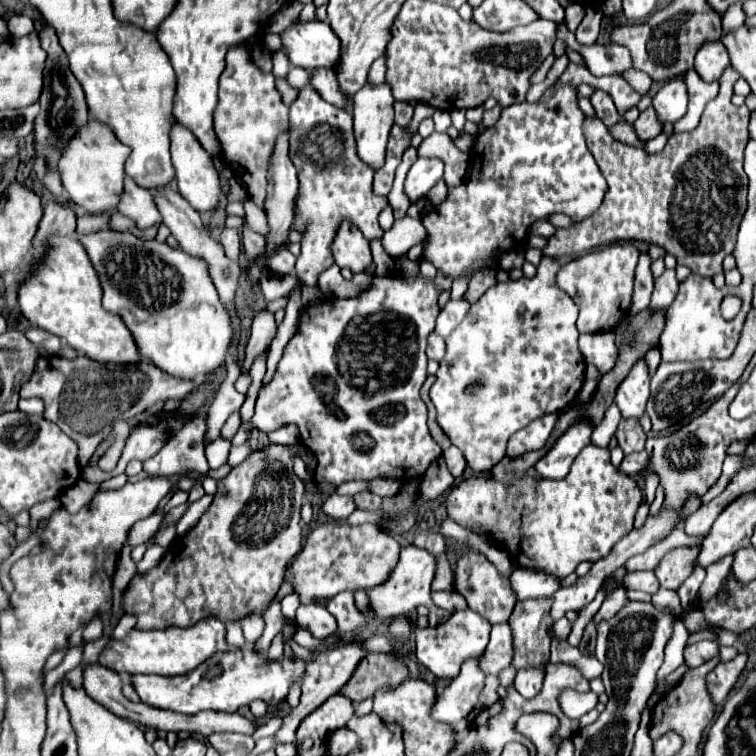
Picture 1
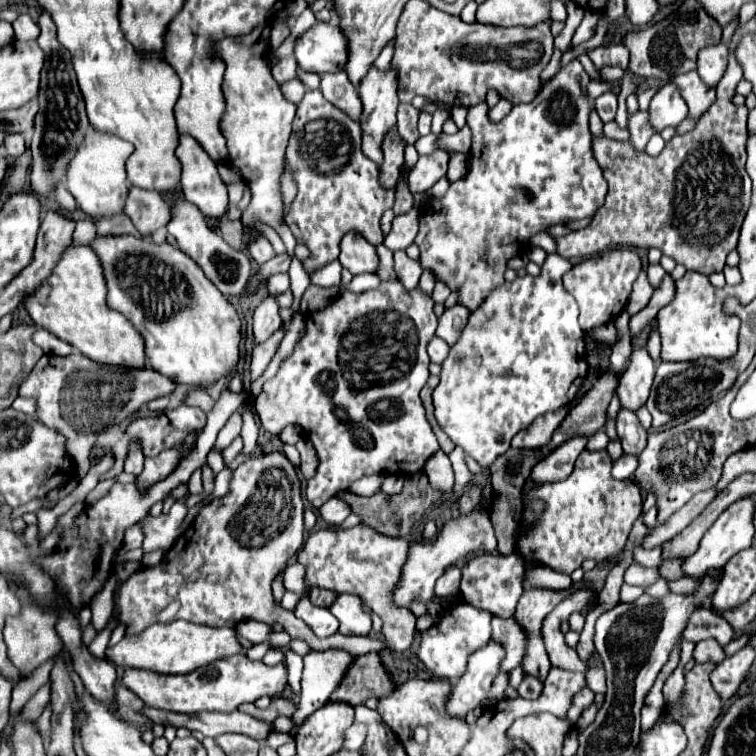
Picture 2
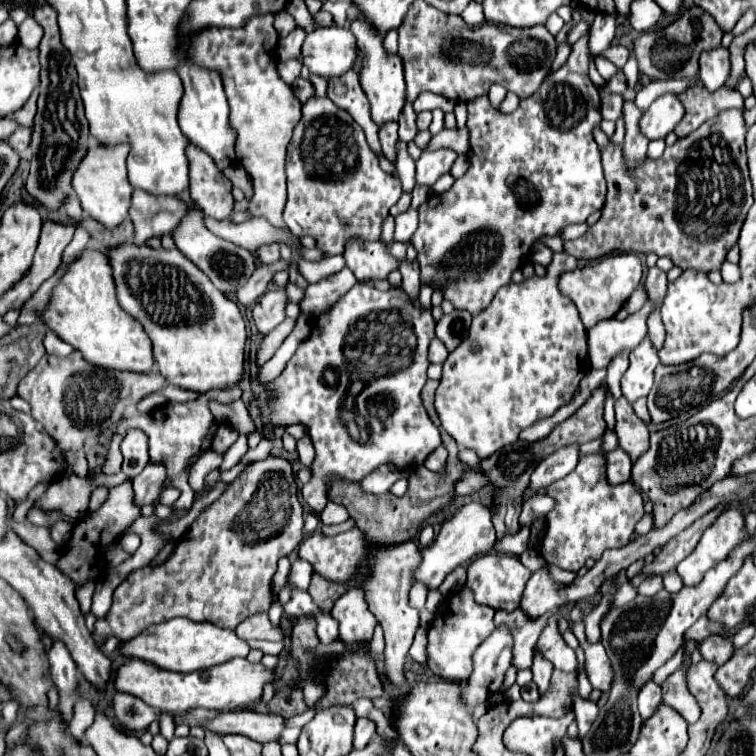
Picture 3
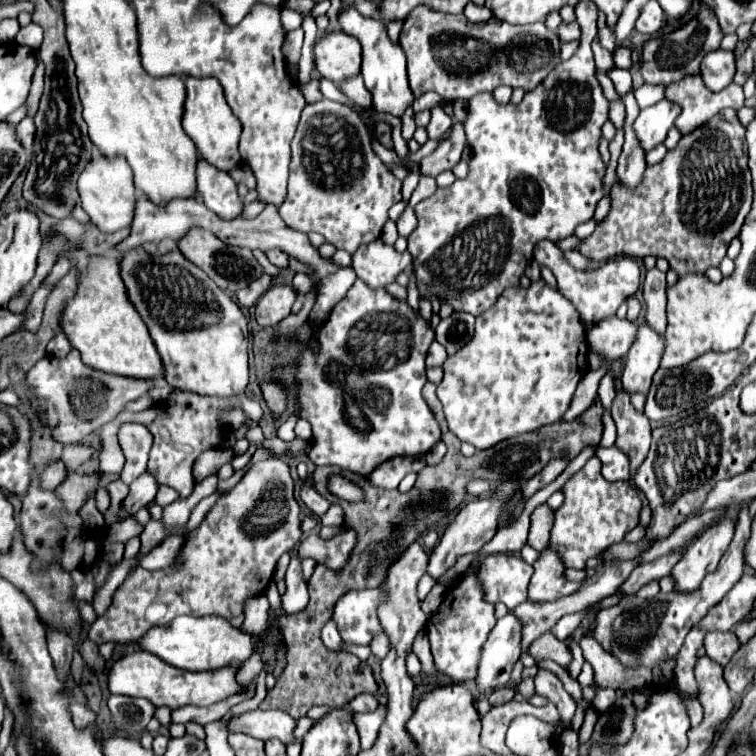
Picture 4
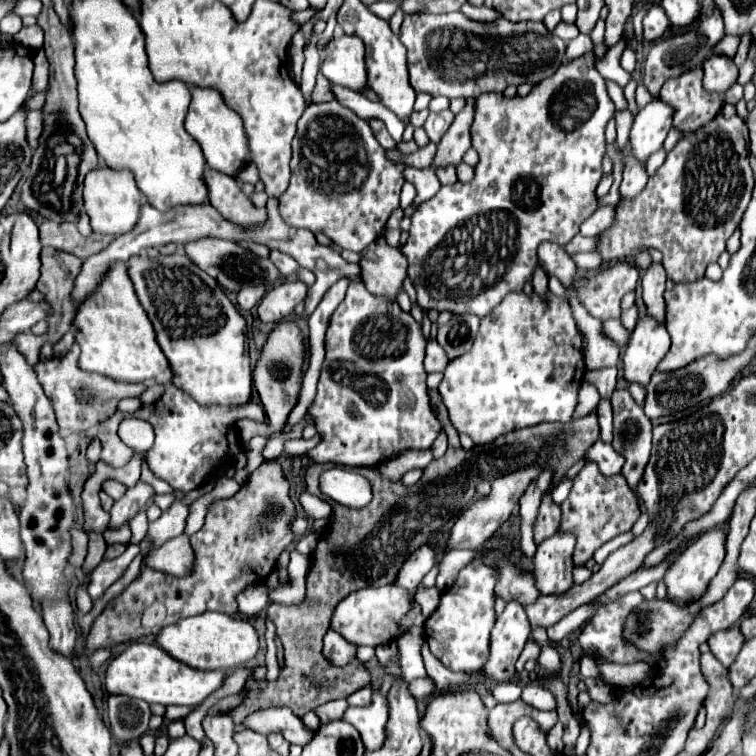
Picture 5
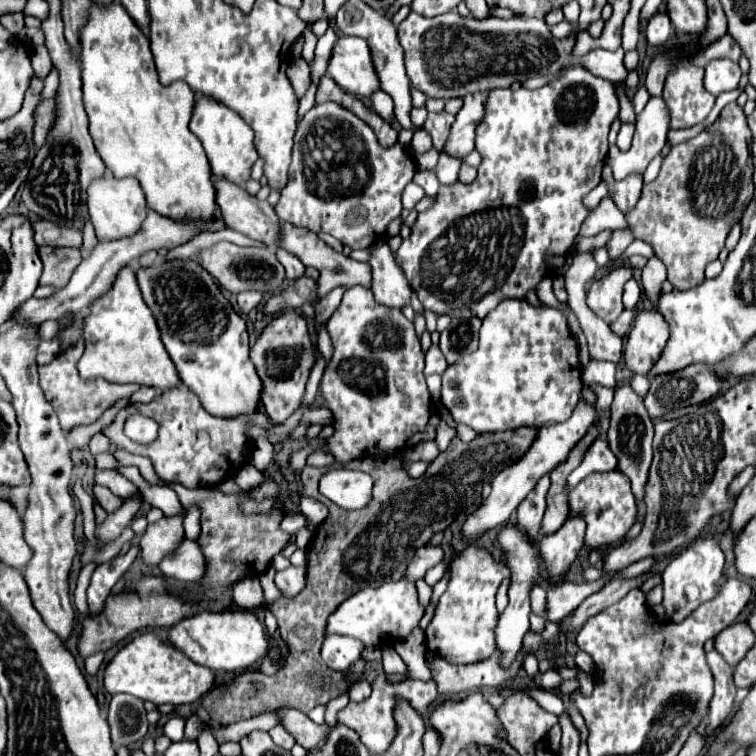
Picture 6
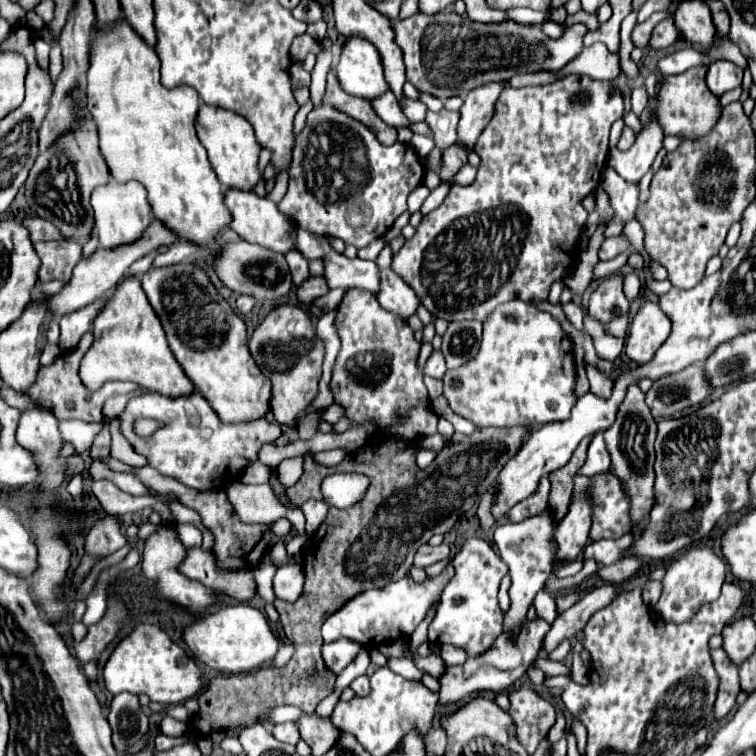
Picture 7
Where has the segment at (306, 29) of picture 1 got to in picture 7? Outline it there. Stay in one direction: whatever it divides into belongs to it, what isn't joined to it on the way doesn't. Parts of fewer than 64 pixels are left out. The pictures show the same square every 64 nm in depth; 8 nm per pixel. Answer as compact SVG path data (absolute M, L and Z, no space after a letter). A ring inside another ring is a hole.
M348 38L336 64L340 86L360 98L376 98L388 90L378 50L364 38Z

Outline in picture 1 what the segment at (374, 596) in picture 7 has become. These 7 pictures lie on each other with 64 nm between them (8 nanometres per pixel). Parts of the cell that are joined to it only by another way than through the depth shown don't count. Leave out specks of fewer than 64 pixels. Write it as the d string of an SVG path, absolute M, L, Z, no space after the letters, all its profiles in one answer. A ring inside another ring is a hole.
M340 592L326 602L326 610L332 612L332 616L338 620L340 630L354 630L366 624L364 616L358 612L354 604L354 594L352 592Z

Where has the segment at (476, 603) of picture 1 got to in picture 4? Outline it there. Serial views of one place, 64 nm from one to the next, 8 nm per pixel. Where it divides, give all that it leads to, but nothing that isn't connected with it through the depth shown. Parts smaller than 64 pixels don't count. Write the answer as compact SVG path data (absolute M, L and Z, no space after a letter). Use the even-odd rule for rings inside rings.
M492 554L476 566L476 578L484 586L484 600L490 604L506 604L514 610L526 600L526 588L532 566L512 554Z

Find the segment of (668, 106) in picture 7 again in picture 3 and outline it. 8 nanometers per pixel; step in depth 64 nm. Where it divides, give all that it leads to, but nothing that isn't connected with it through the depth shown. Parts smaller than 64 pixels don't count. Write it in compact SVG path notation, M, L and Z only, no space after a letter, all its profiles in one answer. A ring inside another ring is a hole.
M698 84L698 86L690 88L688 92L680 94L680 100L686 108L686 114L684 114L682 122L674 128L678 138L688 136L702 122L706 122L708 118L712 118L720 110L744 108L744 97L738 92L737 88L722 87L715 92L708 92L706 88L702 88Z

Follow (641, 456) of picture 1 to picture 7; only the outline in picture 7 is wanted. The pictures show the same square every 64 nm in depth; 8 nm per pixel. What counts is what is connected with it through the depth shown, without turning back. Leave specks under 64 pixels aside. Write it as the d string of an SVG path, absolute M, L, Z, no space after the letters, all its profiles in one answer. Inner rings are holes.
M596 434L596 438L588 446L588 458L586 464L576 472L576 476L594 476L610 470L610 458L608 448L604 446L602 434Z

